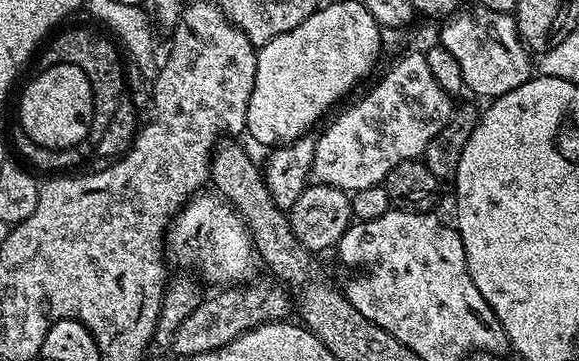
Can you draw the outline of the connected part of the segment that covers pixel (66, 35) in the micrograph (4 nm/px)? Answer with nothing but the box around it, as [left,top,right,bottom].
[40,29,127,147]

